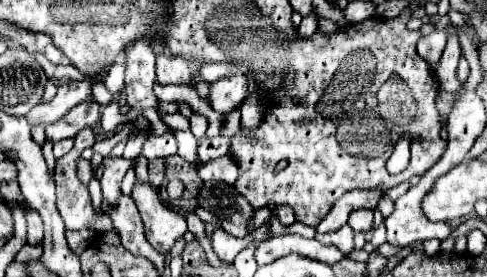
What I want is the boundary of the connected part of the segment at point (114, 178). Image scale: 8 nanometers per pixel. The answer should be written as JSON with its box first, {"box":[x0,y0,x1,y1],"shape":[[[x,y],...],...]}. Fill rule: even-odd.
{"box":[100,157,132,203],"shape":[[[104,157],[102,159],[102,173],[100,173],[100,187],[104,193],[104,201],[108,203],[116,203],[116,199],[120,199],[122,191],[120,191],[120,181],[126,175],[126,171],[132,167],[130,159],[124,157]]]}

